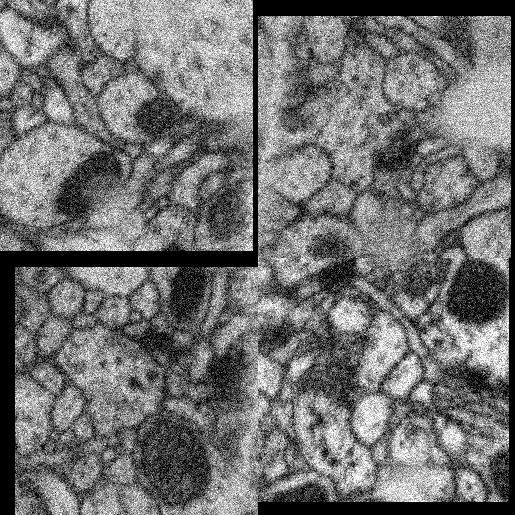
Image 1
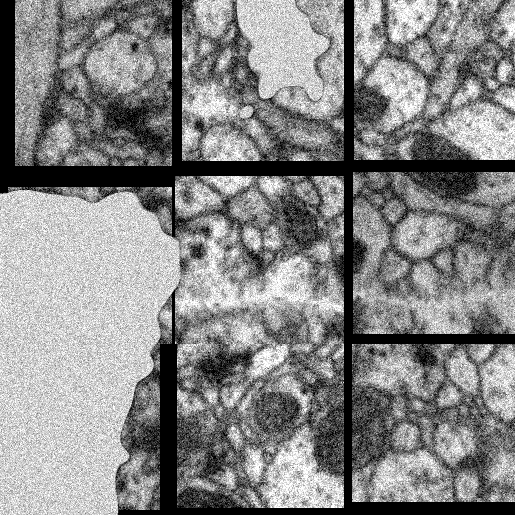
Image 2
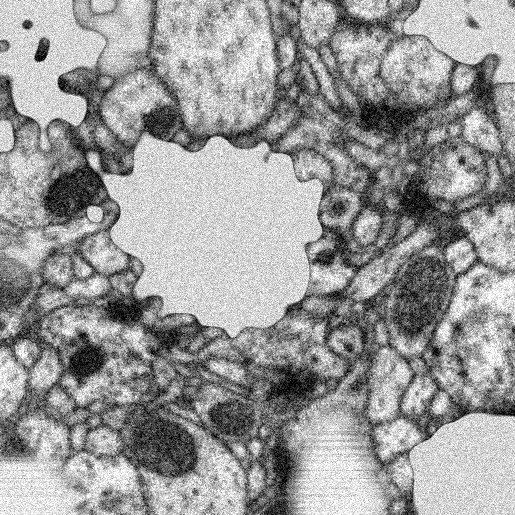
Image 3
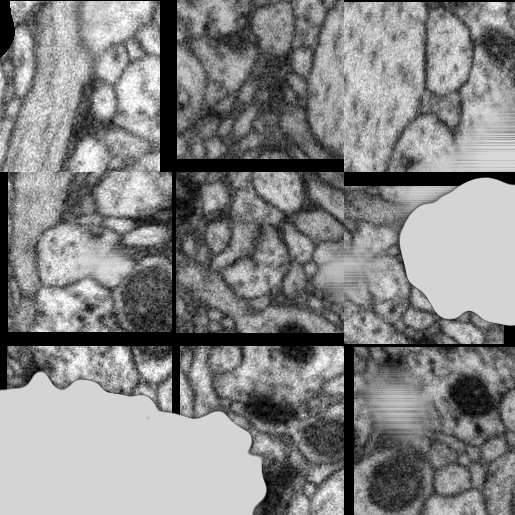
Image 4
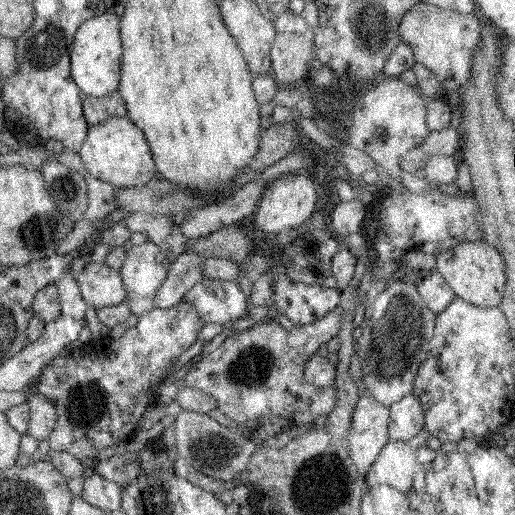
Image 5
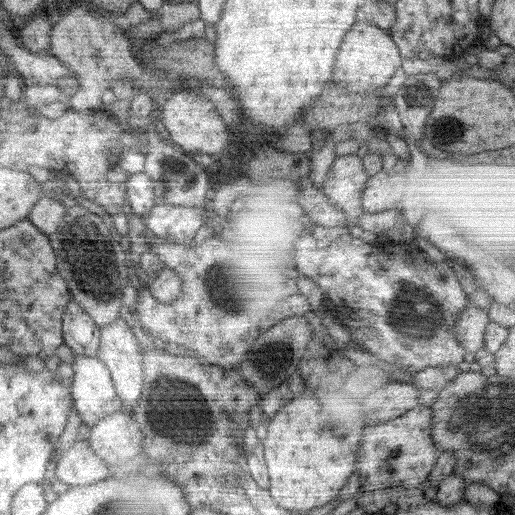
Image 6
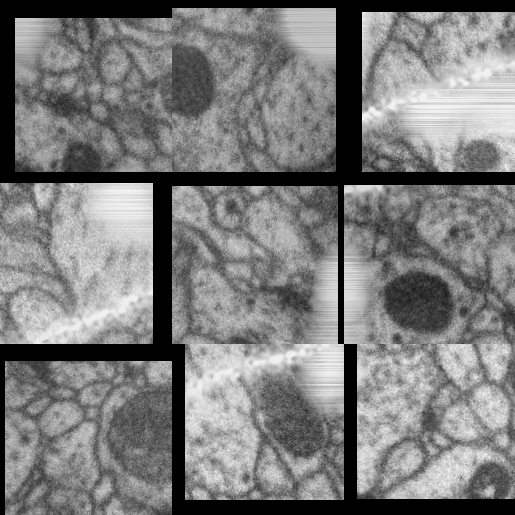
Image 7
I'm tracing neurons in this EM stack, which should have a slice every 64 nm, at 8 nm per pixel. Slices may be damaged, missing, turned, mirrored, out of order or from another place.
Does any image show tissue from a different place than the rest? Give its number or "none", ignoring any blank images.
none

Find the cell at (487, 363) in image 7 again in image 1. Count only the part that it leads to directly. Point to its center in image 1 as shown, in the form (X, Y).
(387, 342)

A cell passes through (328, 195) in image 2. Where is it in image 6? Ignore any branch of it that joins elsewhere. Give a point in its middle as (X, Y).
(320, 160)

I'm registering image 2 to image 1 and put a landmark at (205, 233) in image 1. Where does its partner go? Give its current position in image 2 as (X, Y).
(313, 239)

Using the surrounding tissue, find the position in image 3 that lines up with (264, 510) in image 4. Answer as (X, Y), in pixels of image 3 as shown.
(284, 488)

